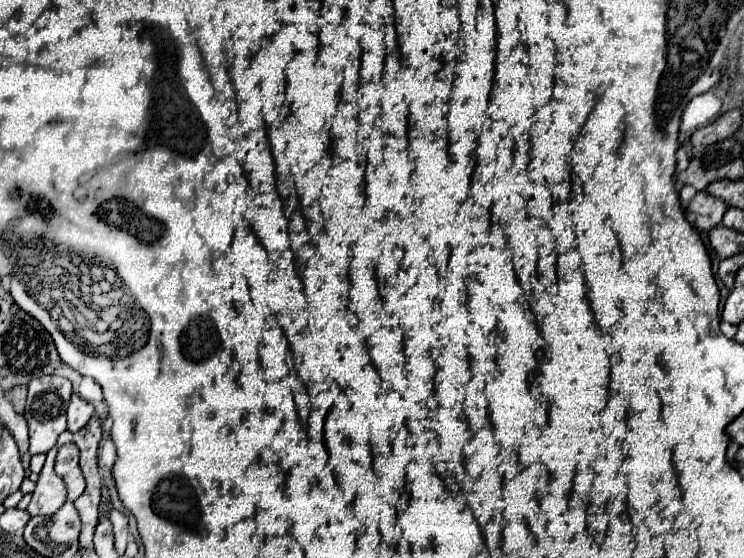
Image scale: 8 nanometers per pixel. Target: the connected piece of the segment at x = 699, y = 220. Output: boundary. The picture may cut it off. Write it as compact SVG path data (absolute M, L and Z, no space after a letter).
M699 191L685 209L687 213L695 215L694 227L699 232L707 233L721 223L723 213L727 211L725 201L709 195L707 191Z

